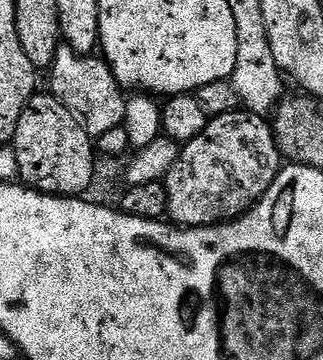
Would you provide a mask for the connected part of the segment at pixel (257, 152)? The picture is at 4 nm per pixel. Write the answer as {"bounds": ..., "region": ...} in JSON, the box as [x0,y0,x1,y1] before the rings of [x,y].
{"bounds":[165,110,283,228],"region":[[[244,110],[212,117],[203,134],[182,147],[175,166],[165,176],[168,219],[183,228],[207,228],[238,219],[264,198],[282,167],[283,157],[277,148],[272,123],[266,117]]]}

